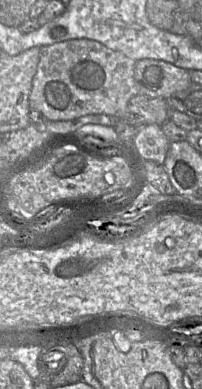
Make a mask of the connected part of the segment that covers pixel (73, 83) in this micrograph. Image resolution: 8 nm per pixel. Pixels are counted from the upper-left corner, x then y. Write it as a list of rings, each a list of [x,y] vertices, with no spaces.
[[[71,39],[40,47],[29,95],[30,110],[41,112],[49,121],[67,121],[94,114],[125,119],[129,100],[139,94],[135,62],[91,39]]]

